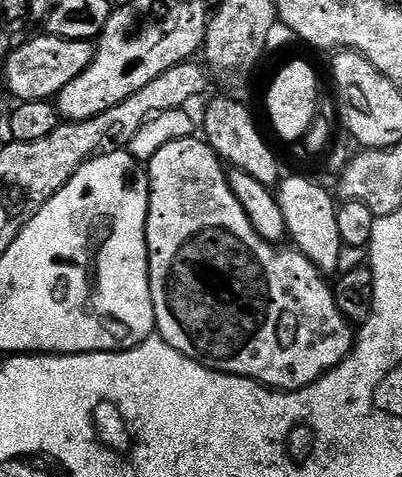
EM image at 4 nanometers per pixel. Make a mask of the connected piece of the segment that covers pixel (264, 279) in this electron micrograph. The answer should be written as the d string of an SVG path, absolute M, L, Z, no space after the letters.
M193 137L164 143L162 149L154 153L154 157L147 160L148 172L148 224L146 237L148 238L148 280L150 293L154 301L154 317L156 331L159 338L166 342L178 353L190 357L203 367L211 371L221 371L227 375L237 375L243 379L253 379L255 383L262 383L269 389L277 391L300 391L318 381L330 369L338 366L345 357L352 352L354 342L354 327L342 317L336 304L336 292L327 283L325 272L319 271L301 251L288 245L273 245L268 243L258 233L254 233L254 225L250 225L250 217L238 205L238 197L230 193L228 171L216 150L203 138Z

